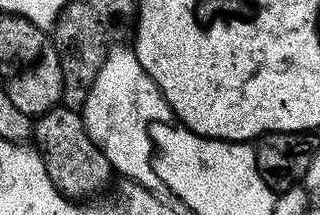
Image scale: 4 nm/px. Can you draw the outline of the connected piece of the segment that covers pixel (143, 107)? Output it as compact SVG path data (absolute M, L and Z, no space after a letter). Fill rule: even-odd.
M123 44L112 46L107 53L105 64L101 64L101 72L97 72L97 80L93 80L93 88L89 88L89 96L83 105L83 123L89 132L89 140L101 148L116 175L124 174L124 179L139 186L155 188L159 178L155 175L151 124L171 122L173 115L161 88L157 88L149 72L141 68L141 60L137 60L134 49L127 47L126 50L125 47Z

